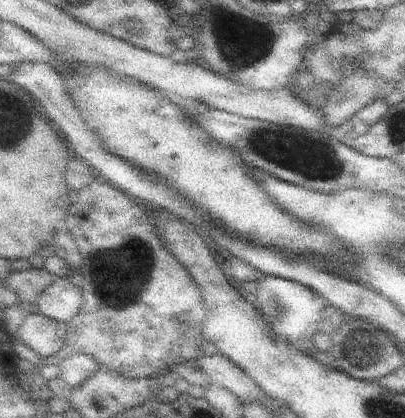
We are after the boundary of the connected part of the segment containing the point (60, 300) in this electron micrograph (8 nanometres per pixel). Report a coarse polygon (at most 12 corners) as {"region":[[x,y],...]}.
{"region":[[55,277],[35,305],[70,323],[83,306],[77,280]]}

